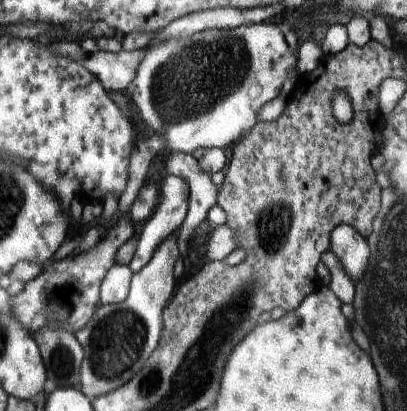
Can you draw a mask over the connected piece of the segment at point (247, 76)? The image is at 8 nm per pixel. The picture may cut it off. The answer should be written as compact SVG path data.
M272 22L269 24L243 24L232 29L205 29L184 39L170 40L166 43L158 43L150 47L145 53L142 63L138 66L135 78L133 78L131 84L124 90L124 94L131 102L133 110L137 110L136 126L143 124L145 126L145 132L149 131L150 134L151 130L162 133L163 140L165 140L165 154L169 152L191 155L191 152L197 150L197 148L219 147L222 149L225 146L235 144L243 137L247 137L251 129L257 124L257 112L263 108L264 104L271 102L273 98L279 96L283 83L296 71L296 67L298 67L298 54L287 45L277 25L278 23Z

